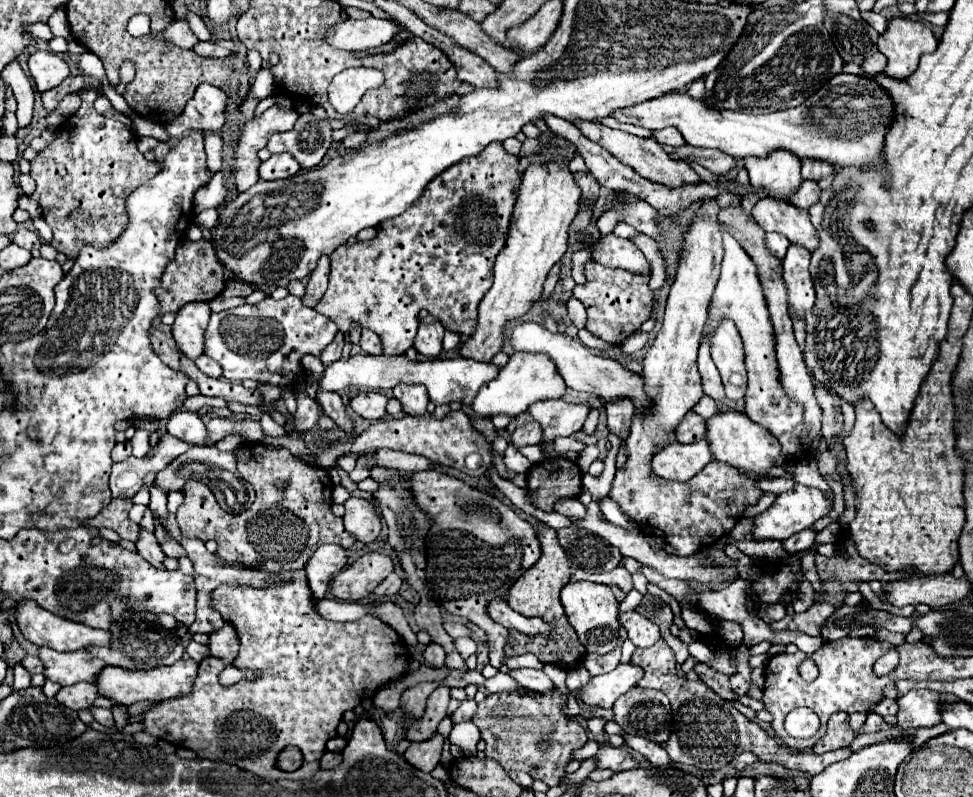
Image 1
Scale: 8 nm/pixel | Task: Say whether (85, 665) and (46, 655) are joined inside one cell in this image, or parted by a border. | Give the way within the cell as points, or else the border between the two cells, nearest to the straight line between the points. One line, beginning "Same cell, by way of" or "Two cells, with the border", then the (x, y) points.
Same cell, by way of (65, 661)

